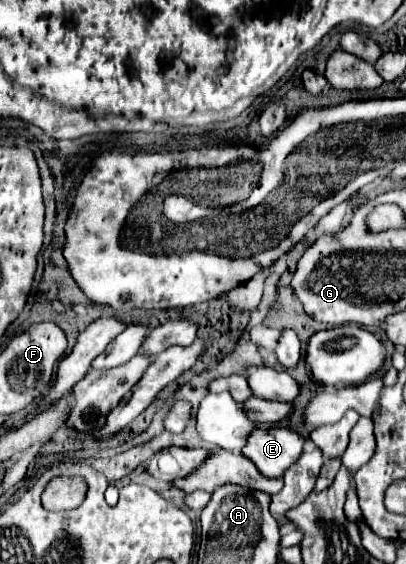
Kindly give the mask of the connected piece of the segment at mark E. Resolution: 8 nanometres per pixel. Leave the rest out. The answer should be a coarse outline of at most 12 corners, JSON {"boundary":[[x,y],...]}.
{"boundary":[[258,426],[246,454],[264,476],[282,478],[304,438],[292,428]]}

